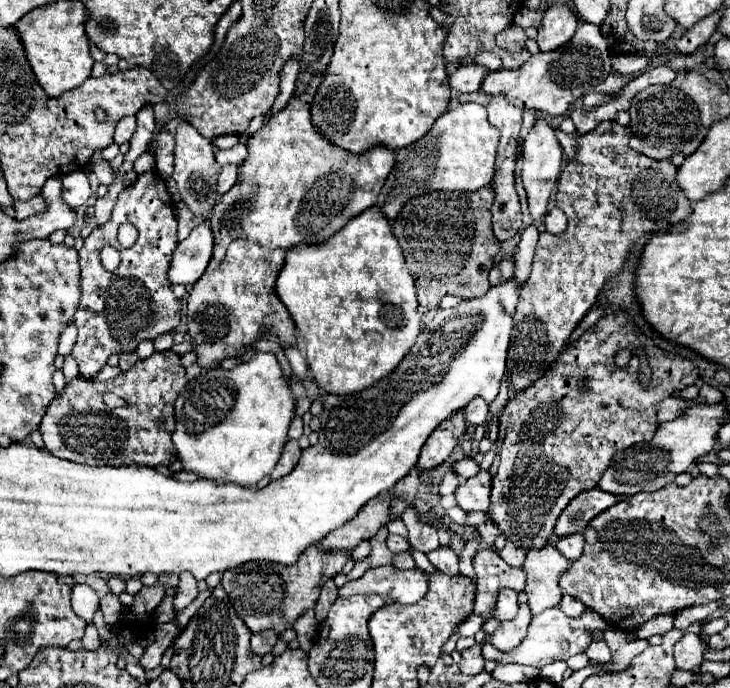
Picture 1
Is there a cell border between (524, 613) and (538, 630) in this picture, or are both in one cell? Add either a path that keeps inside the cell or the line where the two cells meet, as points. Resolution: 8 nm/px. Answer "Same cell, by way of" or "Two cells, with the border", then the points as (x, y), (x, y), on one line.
Two cells, with the border (490, 642), (499, 651), (505, 653), (512, 651), (526, 637), (532, 616)

